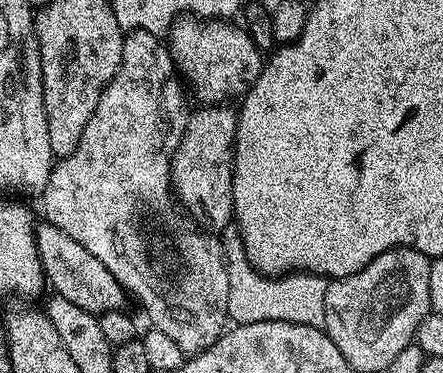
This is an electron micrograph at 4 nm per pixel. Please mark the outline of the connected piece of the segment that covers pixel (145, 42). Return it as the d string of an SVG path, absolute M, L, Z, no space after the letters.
M146 30L130 33L123 44L123 60L119 64L115 76L102 92L99 104L95 108L91 120L87 122L87 128L83 130L83 136L79 140L75 152L60 159L49 173L49 179L43 191L43 199L45 198L43 218L55 228L67 232L67 236L71 236L71 240L79 240L79 244L83 244L83 248L87 248L87 252L91 252L91 256L95 256L95 260L99 260L103 264L103 268L107 268L107 272L111 272L111 276L115 276L115 280L125 290L126 295L132 301L134 298L145 309L145 314L149 317L148 325L152 329L163 332L166 336L171 336L171 340L175 340L175 344L179 344L179 348L184 354L192 356L202 354L207 348L211 348L211 344L215 344L215 340L221 338L227 329L230 317L227 312L227 264L220 237L216 233L202 228L188 213L183 212L174 191L171 189L173 154L183 140L191 113L191 106L185 103L185 98L187 99L187 94L183 89L182 79L175 73L175 65L168 45L163 44L158 35L148 34Z

